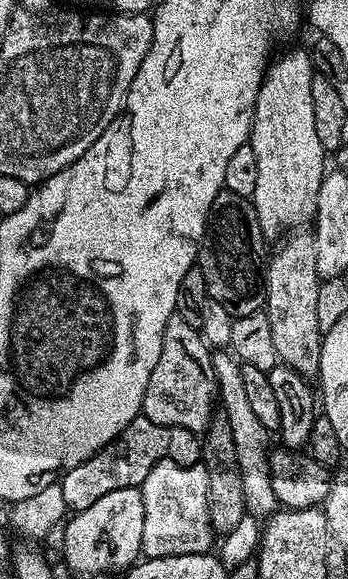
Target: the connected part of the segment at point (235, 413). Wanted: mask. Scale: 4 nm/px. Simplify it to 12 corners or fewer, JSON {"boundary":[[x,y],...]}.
{"boundary":[[213,355],[243,480],[247,515],[279,509],[270,475],[271,431],[252,413],[242,366]]}

